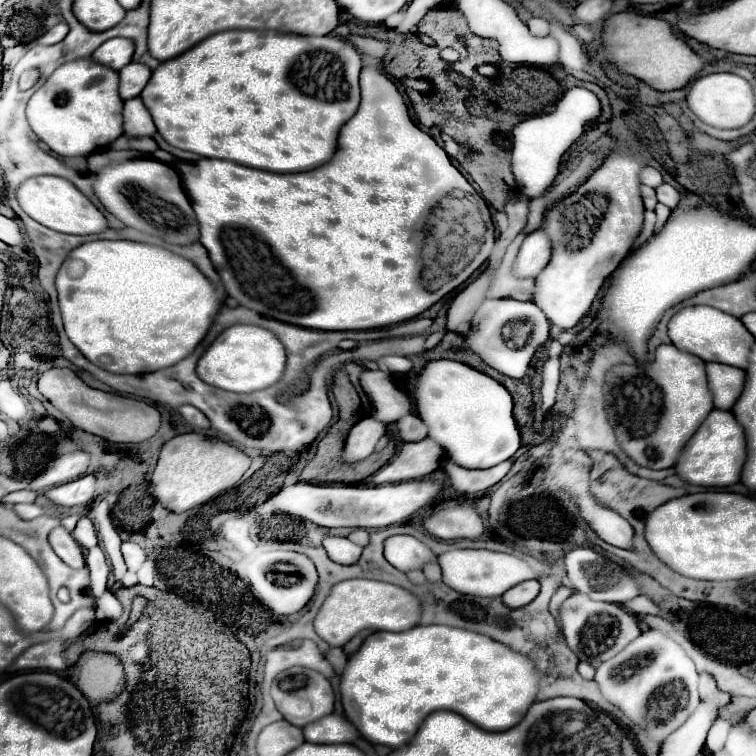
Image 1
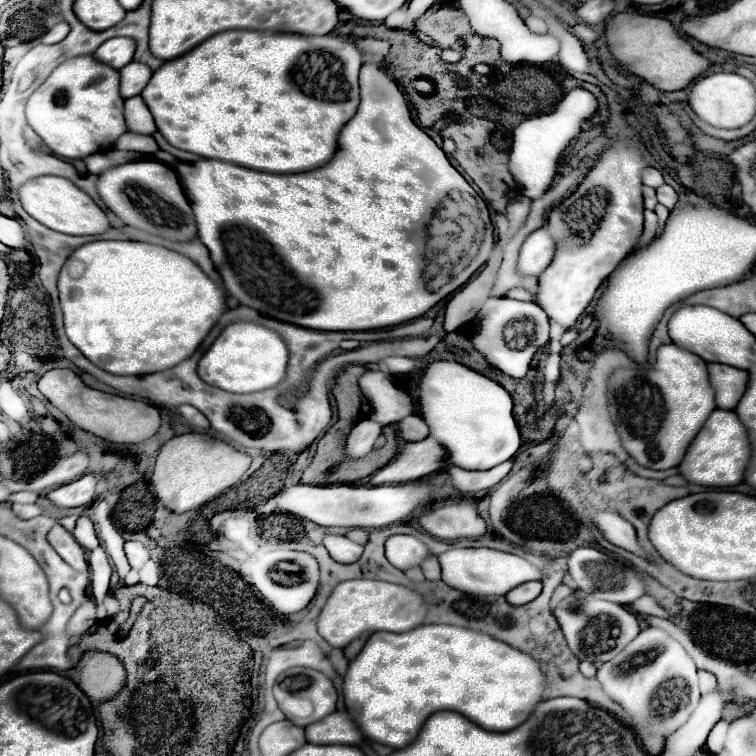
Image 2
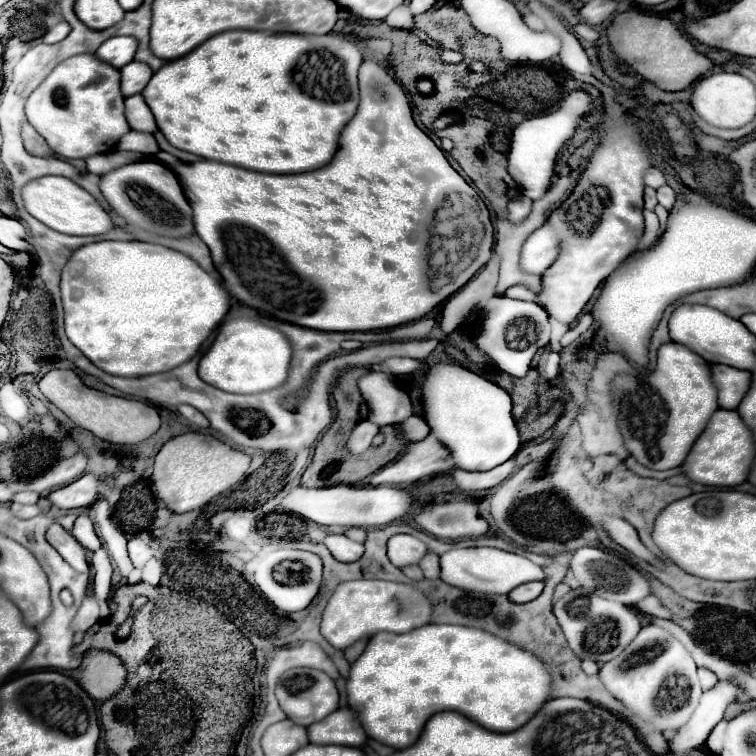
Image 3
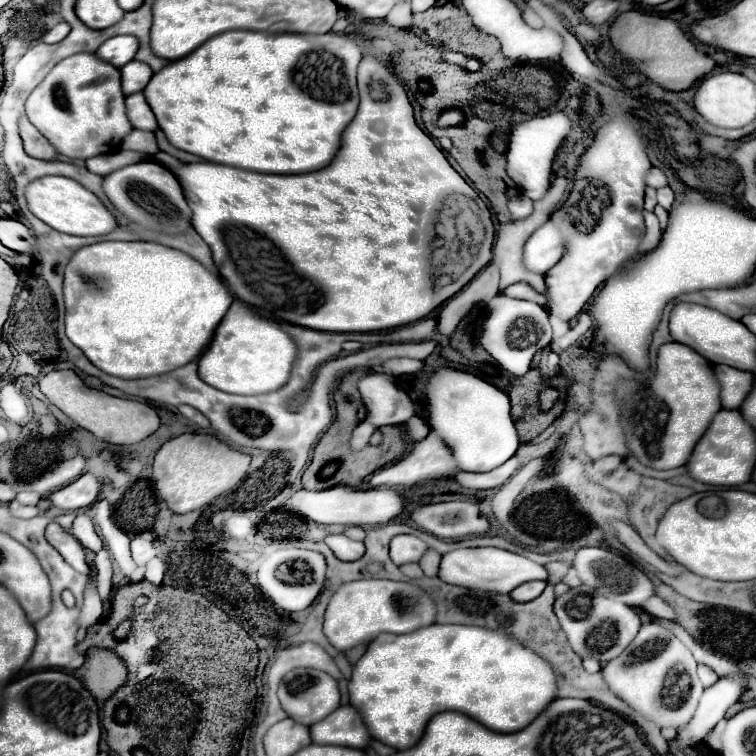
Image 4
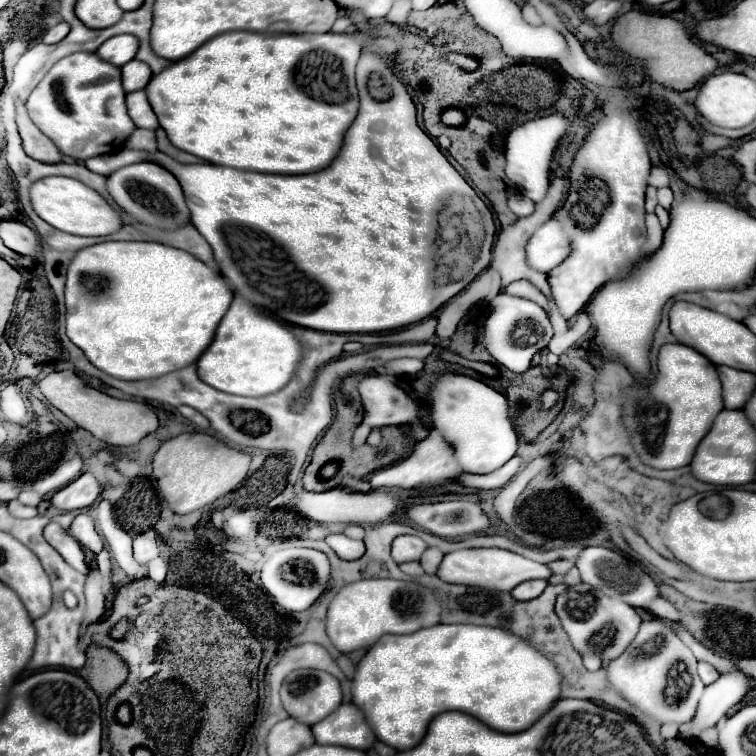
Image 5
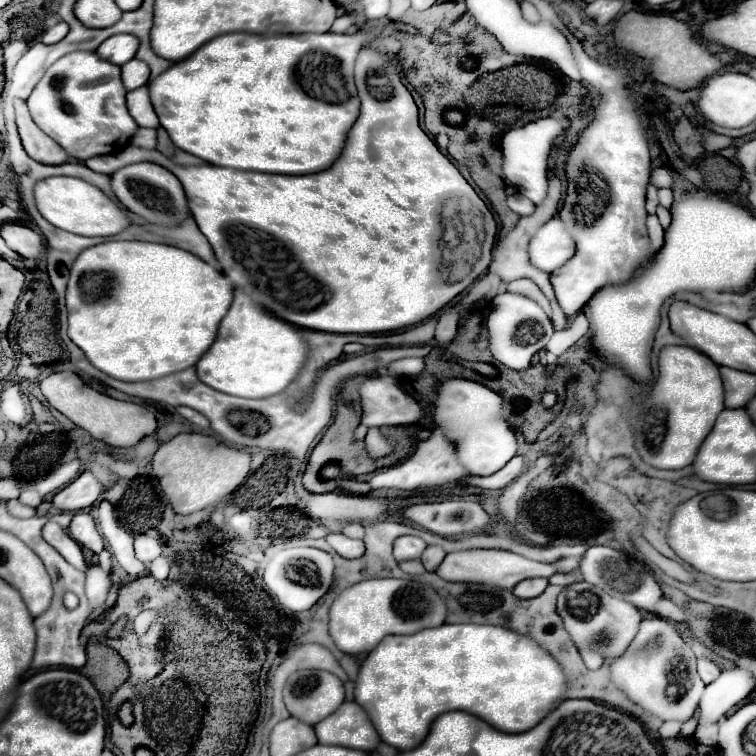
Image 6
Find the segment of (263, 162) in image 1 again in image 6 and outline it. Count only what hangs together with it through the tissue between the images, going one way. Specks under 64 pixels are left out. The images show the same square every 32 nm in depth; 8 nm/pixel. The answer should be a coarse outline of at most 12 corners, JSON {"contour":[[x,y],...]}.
{"contour":[[230,32],[148,82],[210,164],[310,174],[364,34]]}

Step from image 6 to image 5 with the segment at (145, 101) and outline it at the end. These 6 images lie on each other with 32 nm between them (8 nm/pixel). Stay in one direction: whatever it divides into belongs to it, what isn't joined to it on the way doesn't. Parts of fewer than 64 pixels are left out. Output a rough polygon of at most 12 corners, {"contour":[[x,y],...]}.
{"contour":[[146,92],[126,96],[128,116],[136,126],[158,126]]}

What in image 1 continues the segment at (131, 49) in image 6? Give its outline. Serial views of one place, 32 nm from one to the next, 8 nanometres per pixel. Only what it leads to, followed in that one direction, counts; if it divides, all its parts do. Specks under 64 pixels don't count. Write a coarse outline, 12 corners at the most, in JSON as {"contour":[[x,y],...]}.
{"contour":[[112,38],[98,46],[92,60],[120,70],[132,60],[134,44]]}

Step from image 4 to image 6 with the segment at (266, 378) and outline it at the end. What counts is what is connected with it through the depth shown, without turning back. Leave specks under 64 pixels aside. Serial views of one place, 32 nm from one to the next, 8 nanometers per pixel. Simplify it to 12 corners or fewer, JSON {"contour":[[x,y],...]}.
{"contour":[[248,294],[196,372],[242,398],[282,392],[308,344]]}

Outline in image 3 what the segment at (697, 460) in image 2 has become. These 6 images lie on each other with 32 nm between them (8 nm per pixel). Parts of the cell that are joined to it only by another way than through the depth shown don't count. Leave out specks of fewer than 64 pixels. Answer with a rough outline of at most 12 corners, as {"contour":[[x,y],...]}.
{"contour":[[718,410],[692,444],[688,480],[732,488],[748,478],[752,432]]}

